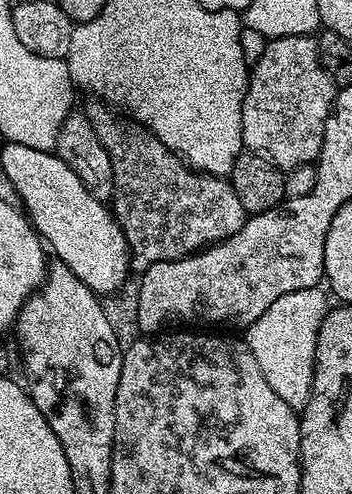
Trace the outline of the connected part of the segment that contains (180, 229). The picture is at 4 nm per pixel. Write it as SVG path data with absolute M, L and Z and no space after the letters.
M103 108L94 117L94 125L97 136L102 140L102 144L106 148L106 152L112 161L112 171L114 172L114 188L112 189L112 197L110 199L110 209L116 215L116 223L124 229L126 236L126 244L130 255L130 266L133 271L143 272L148 270L154 264L159 262L169 262L175 258L185 258L188 254L194 254L197 250L204 249L205 246L213 246L215 242L226 240L230 236L234 236L234 232L238 232L238 228L242 228L246 211L242 208L242 200L238 200L238 196L234 192L231 181L227 177L217 176L215 174L202 174L192 169L180 155L173 152L170 148L166 148L166 144L162 140L158 140L150 133L145 132L140 128L132 128L129 134L123 134L116 127L116 122L112 119L113 111L108 108Z

